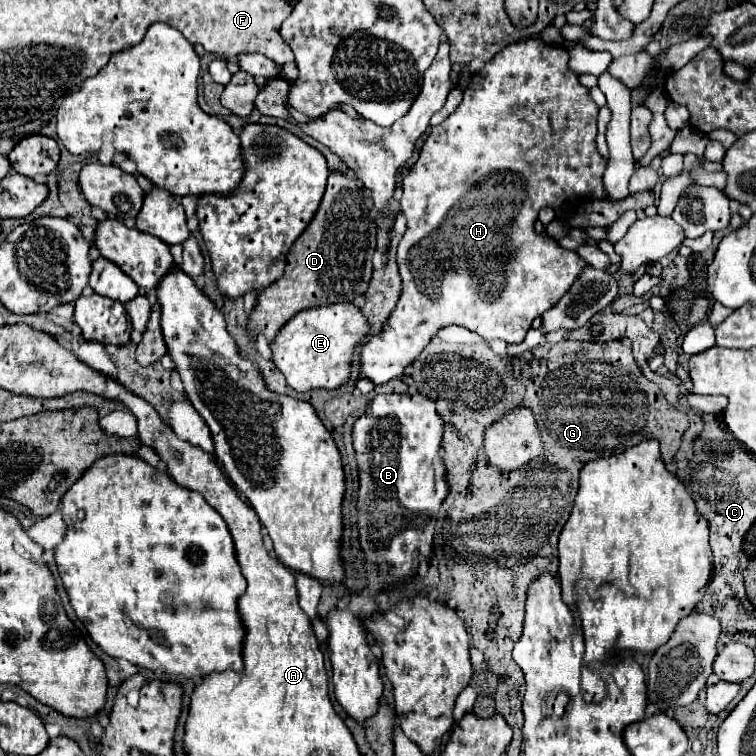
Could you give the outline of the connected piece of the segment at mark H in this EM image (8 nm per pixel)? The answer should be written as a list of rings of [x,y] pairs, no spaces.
[[[539,38],[519,40],[519,42],[513,42],[511,46],[505,46],[499,54],[495,54],[495,58],[491,62],[487,62],[479,72],[475,72],[471,76],[469,86],[463,90],[463,102],[457,106],[457,110],[449,118],[445,118],[439,126],[431,128],[421,152],[419,152],[419,160],[409,168],[407,176],[403,178],[401,208],[407,218],[407,230],[405,230],[405,234],[399,242],[399,248],[397,248],[397,264],[399,264],[399,272],[403,278],[401,298],[389,316],[389,328],[383,330],[379,336],[375,336],[373,348],[371,348],[371,340],[369,340],[361,352],[361,372],[371,382],[385,384],[393,378],[403,376],[403,370],[423,352],[423,348],[429,344],[429,340],[435,338],[435,334],[441,328],[451,326],[451,324],[465,326],[465,328],[477,332],[479,336],[483,336],[485,340],[499,338],[509,344],[523,342],[527,330],[531,328],[531,322],[537,316],[541,316],[545,310],[549,310],[575,284],[575,278],[579,278],[579,272],[583,272],[587,268],[587,262],[583,258],[579,258],[579,254],[575,250],[565,250],[559,246],[557,240],[553,240],[549,236],[541,236],[533,230],[537,214],[543,206],[551,206],[553,210],[557,210],[559,206],[567,204],[571,198],[589,198],[589,200],[603,200],[605,198],[605,186],[603,186],[605,158],[601,156],[601,152],[597,150],[597,144],[595,144],[599,106],[593,102],[589,88],[585,88],[579,82],[579,76],[565,66],[565,56],[567,56],[567,50],[563,46],[545,44]]]

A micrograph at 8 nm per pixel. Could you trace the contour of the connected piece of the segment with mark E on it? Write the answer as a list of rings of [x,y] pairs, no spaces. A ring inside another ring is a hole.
[[[353,304],[321,306],[299,312],[283,330],[279,330],[271,344],[273,362],[283,372],[293,390],[309,392],[315,388],[341,388],[351,376],[351,360],[355,346],[369,334],[369,322]]]

